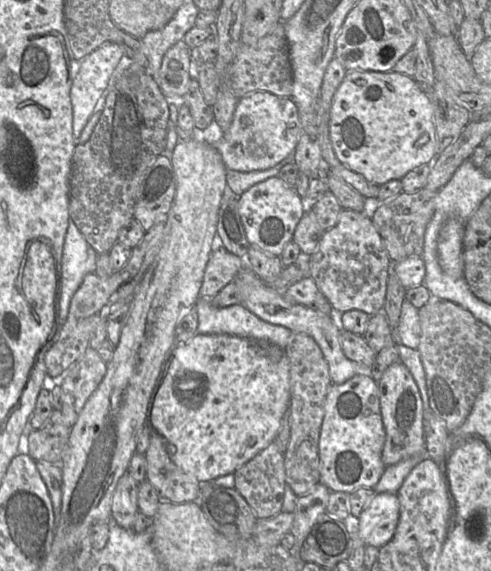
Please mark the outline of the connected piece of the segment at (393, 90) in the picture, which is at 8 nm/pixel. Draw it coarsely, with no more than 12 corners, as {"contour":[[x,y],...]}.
{"contour":[[347,71],[329,133],[378,186],[430,163],[431,97],[395,71]]}

